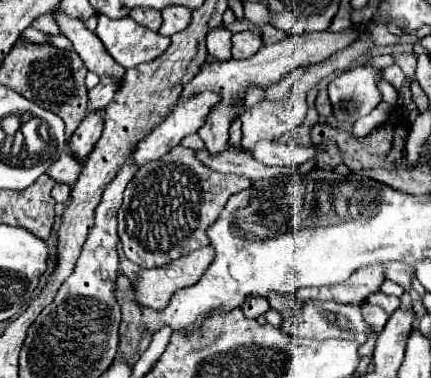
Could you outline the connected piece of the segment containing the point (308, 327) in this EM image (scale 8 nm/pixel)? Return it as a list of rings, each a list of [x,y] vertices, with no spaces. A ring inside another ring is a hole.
[[[306,301],[300,317],[284,317],[280,329],[294,337],[310,337],[310,339],[344,337],[344,339],[356,339],[360,345],[372,331],[372,327],[368,327],[360,315],[360,305],[340,305],[334,301]]]

